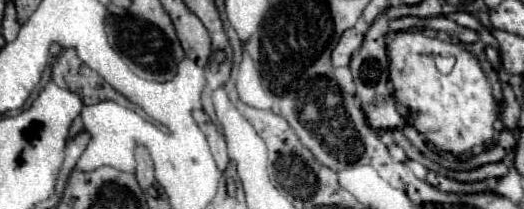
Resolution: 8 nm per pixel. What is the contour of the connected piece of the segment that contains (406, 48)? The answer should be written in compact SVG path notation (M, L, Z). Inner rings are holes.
M404 30L386 46L390 58L390 80L394 84L394 96L410 112L412 126L434 146L466 154L476 146L484 146L494 136L494 122L498 118L498 104L492 96L492 88L472 52L462 43L452 43L422 36L422 32ZM438 54L450 54L456 58L450 74L440 74L434 58Z

